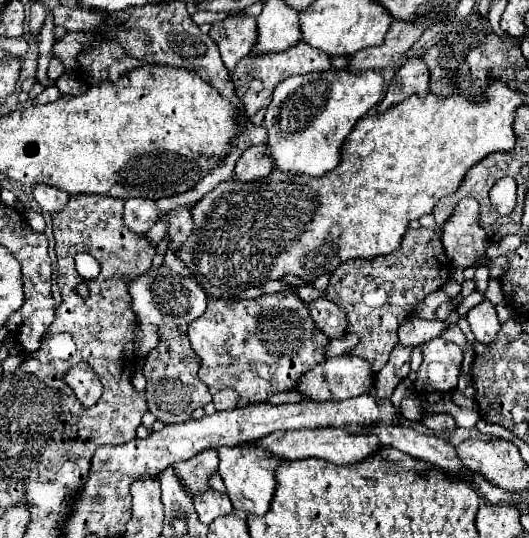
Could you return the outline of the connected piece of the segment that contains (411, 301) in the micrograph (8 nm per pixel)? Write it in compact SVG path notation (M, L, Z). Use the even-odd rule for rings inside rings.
M429 228L407 230L401 246L387 256L343 262L329 276L325 298L335 302L347 314L345 334L359 336L359 344L347 354L367 360L371 364L371 372L377 374L387 364L391 350L399 344L397 330L401 322L411 318L415 306L427 294L439 290L447 282L451 270L452 265L445 256L441 240Z

